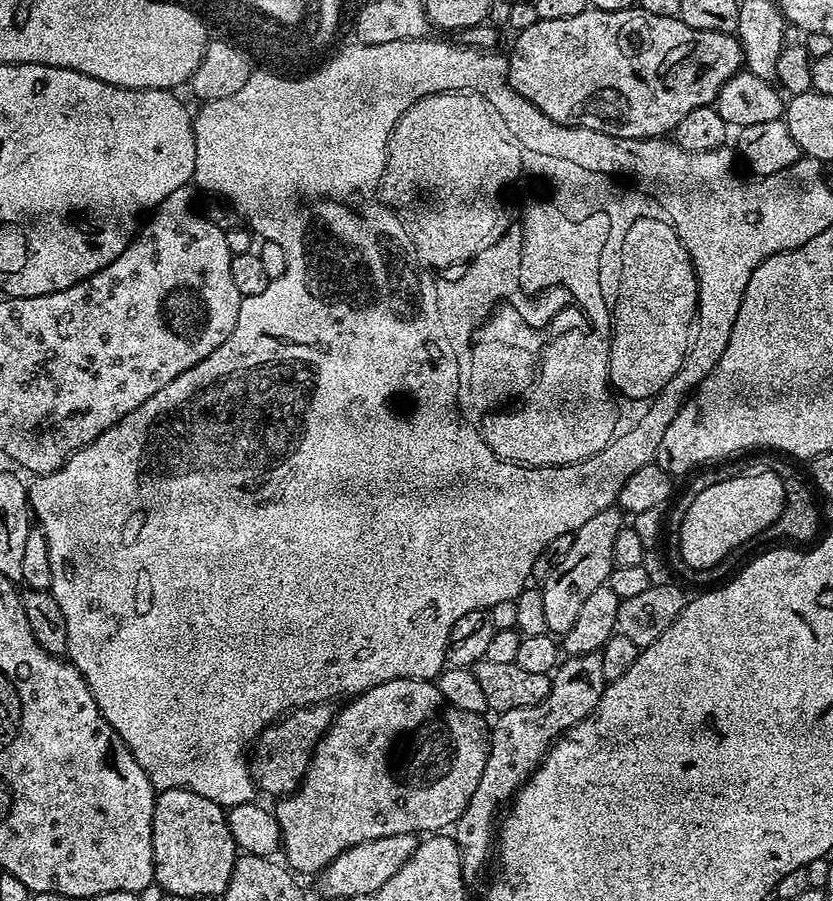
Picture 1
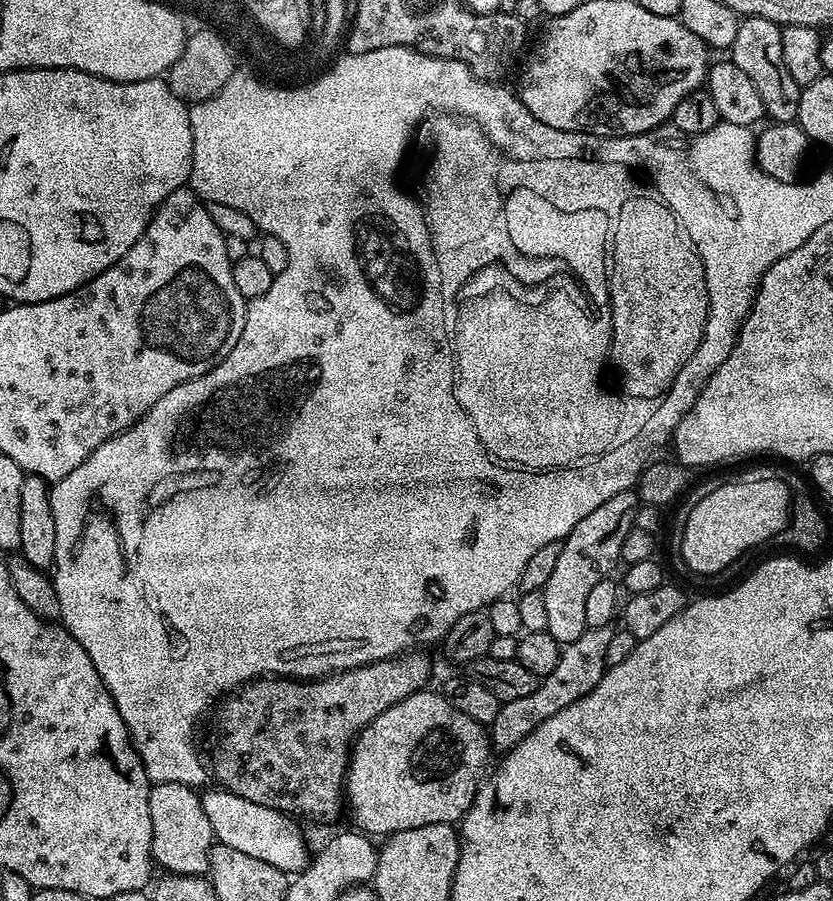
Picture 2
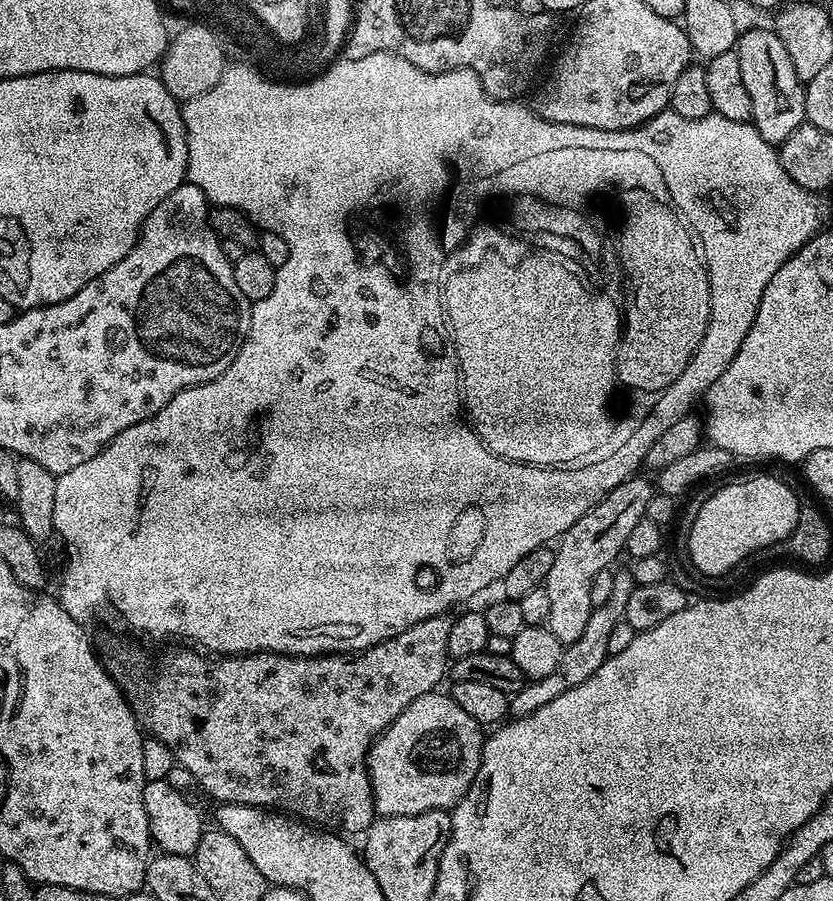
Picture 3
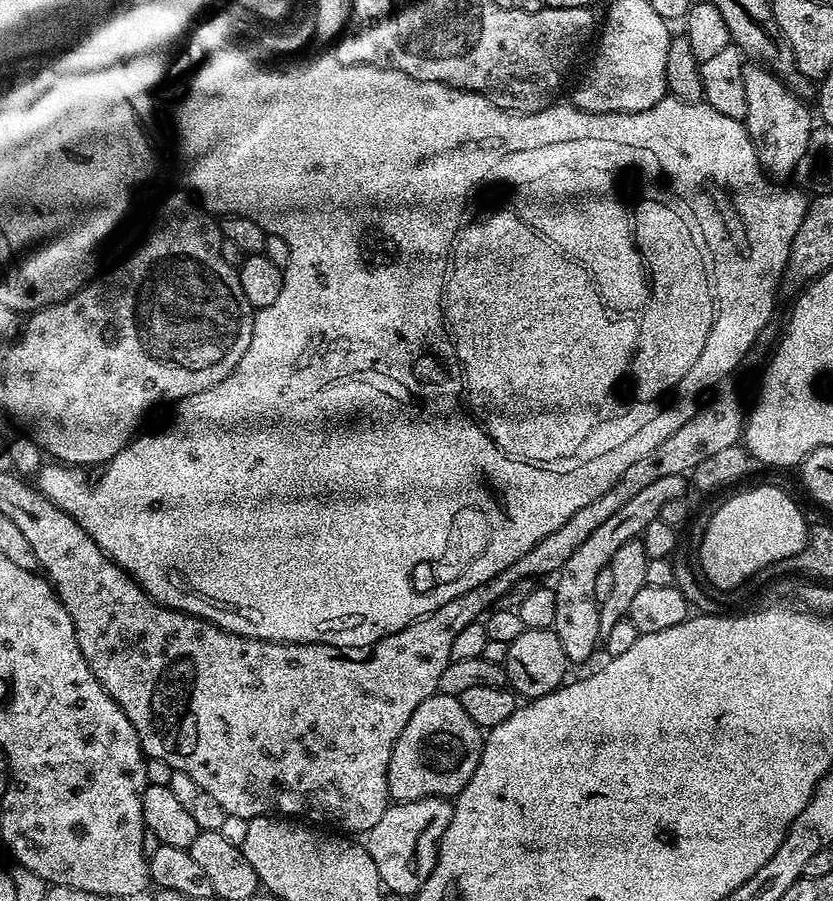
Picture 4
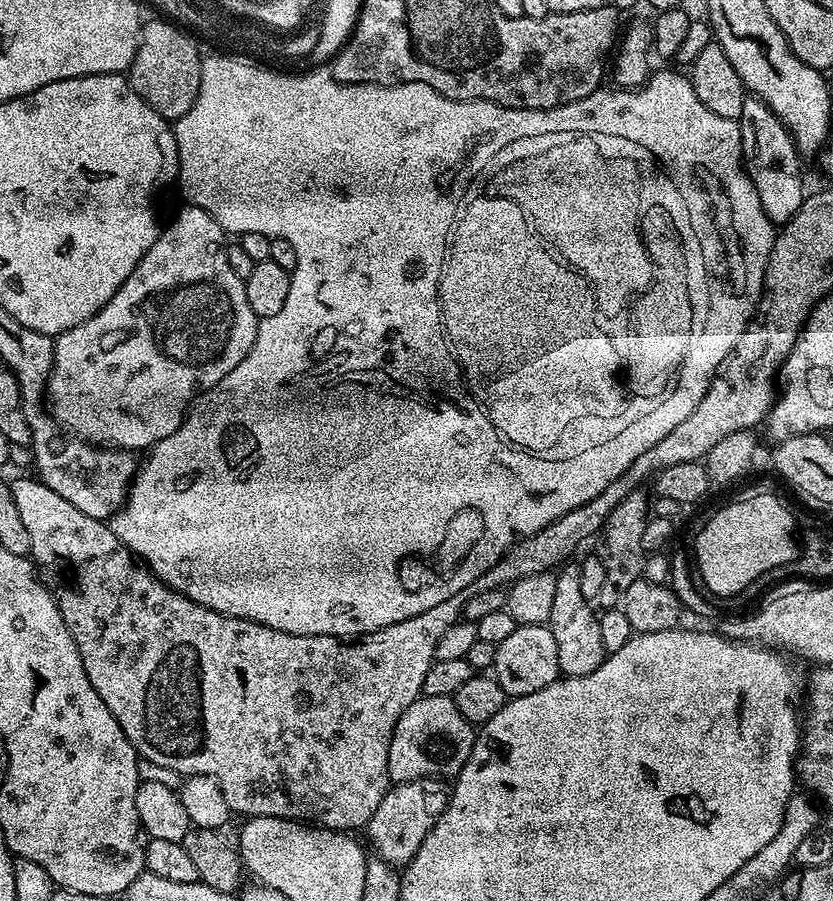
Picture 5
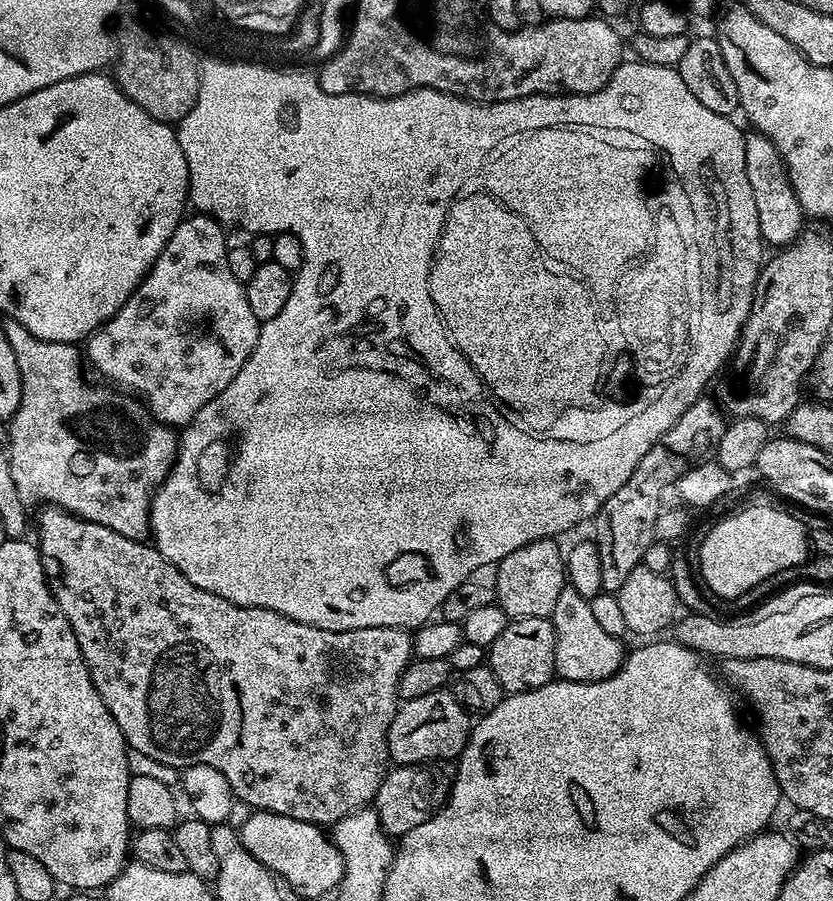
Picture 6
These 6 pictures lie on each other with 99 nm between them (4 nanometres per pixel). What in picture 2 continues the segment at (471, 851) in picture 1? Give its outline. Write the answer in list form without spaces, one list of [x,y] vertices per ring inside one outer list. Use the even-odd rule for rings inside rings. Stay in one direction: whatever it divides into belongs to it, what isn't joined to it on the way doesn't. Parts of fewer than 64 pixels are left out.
[[[612,624],[587,628],[582,634],[582,638],[578,638],[578,642],[563,645],[558,658],[558,666],[554,666],[554,670],[550,670],[550,674],[543,677],[542,683],[534,690],[534,694],[526,694],[526,698],[514,698],[501,703],[498,718],[494,718],[494,722],[490,726],[491,747],[495,751],[497,748],[497,753],[500,754],[509,752],[539,724],[546,722],[546,718],[558,714],[558,710],[562,710],[566,706],[578,702],[578,698],[590,694],[590,690],[594,690],[594,686],[598,686],[598,682],[608,668],[606,649],[608,649],[610,638],[614,638],[616,631],[617,629]]]

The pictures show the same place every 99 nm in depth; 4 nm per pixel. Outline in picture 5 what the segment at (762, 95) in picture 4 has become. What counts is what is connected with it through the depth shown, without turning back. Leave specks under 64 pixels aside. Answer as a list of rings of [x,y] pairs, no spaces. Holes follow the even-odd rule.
[[[746,98],[742,102],[740,115],[740,141],[744,155],[744,169],[752,180],[754,190],[758,190],[758,198],[762,208],[772,219],[773,225],[783,226],[802,206],[806,189],[804,180],[800,177],[800,159],[802,153],[796,147],[796,142],[790,130],[759,98]]]

